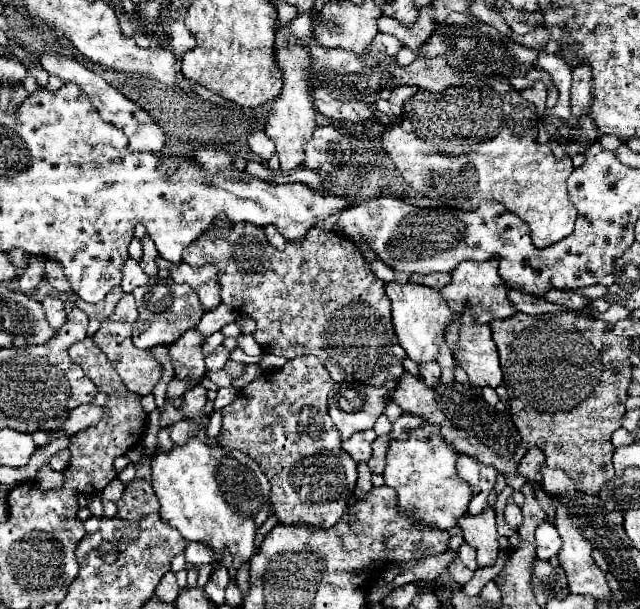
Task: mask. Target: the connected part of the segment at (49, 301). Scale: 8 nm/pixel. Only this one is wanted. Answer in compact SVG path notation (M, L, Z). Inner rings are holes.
M47 296L43 302L41 302L43 310L45 310L45 318L49 322L51 328L61 328L61 324L65 322L65 312L63 312L63 300L59 298L53 298L53 296Z

